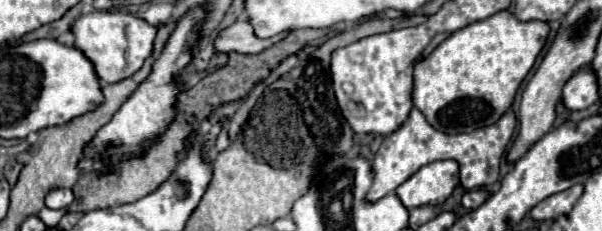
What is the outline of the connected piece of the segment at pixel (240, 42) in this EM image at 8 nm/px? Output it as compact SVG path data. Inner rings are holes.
M237 19L231 27L227 27L225 31L219 33L217 41L215 41L215 49L219 53L261 53L265 49L269 49L271 45L279 43L285 39L287 33L279 33L277 37L269 37L269 39L259 39L253 33L253 25L249 25L249 19Z

